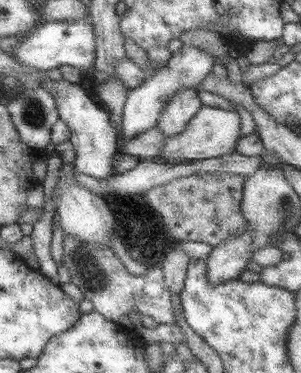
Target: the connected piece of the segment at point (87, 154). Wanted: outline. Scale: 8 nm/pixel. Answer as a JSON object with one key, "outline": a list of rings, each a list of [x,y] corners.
{"outline":[[[41,77],[37,85],[42,86],[53,97],[60,119],[69,127],[69,141],[75,151],[72,162],[74,170],[96,179],[113,174],[112,162],[118,152],[120,131],[111,126],[108,114],[87,96],[87,92],[79,84],[72,84],[64,79],[55,81]]]}

